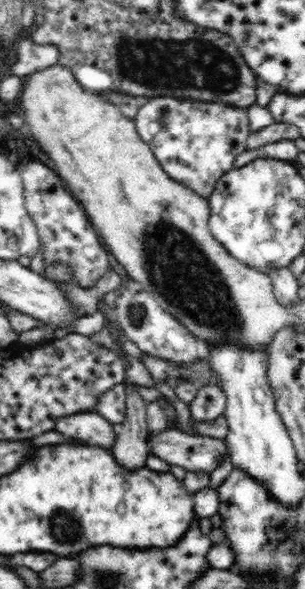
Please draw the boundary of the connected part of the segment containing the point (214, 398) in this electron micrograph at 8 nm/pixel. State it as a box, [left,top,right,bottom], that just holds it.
[189,384,227,422]

